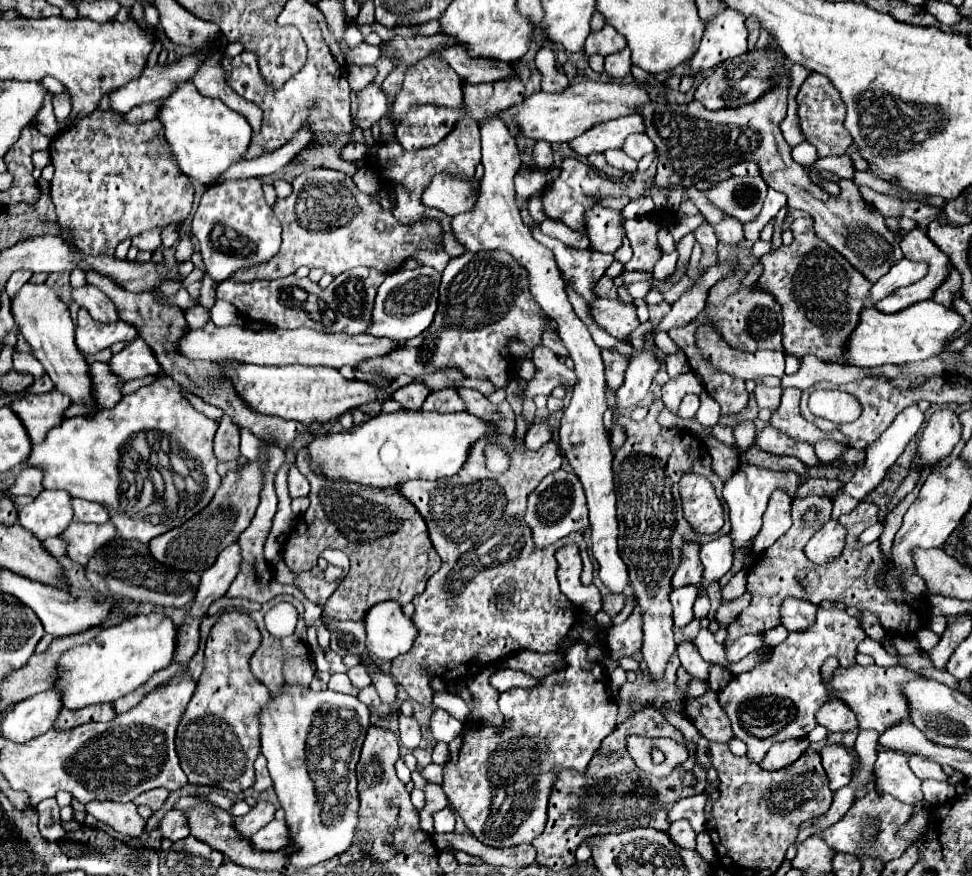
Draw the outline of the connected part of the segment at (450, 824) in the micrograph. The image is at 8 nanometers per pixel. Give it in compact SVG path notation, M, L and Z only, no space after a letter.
M448 807L433 814L434 829L436 833L447 833L454 831L455 817Z

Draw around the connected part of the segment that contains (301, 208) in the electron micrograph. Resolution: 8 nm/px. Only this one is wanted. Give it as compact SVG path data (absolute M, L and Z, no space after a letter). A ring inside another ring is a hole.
M313 169L313 173L299 175L293 181L293 193L287 199L279 199L273 211L283 227L281 251L273 257L273 261L269 261L269 265L261 265L261 269L253 269L253 273L245 273L245 277L233 277L233 281L253 281L253 277L281 279L293 275L301 265L311 269L323 267L333 277L355 267L373 267L383 273L393 273L401 269L403 263L415 255L415 251L441 249L441 225L437 221L425 219L425 223L417 221L415 225L401 225L391 211L385 211L371 195L361 193L349 175L333 169Z

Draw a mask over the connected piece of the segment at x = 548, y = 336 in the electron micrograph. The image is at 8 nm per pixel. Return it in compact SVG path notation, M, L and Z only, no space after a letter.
M545 331L545 335L543 335L543 345L545 345L545 347L549 347L553 353L557 353L557 355L559 355L559 357L563 357L563 359L567 359L567 357L569 357L569 351L565 349L563 341L561 341L553 331Z

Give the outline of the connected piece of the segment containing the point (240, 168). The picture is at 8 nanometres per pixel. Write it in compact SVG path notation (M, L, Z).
M303 127L299 129L295 135L293 135L293 141L289 141L285 147L273 151L273 153L263 153L261 157L257 159L249 159L249 161L239 161L239 163L233 163L227 171L221 173L221 179L215 181L217 183L223 183L227 179L247 179L247 177L257 177L257 179L265 179L269 175L277 175L281 173L281 169L285 169L291 159L303 149L305 143L309 143L313 137L311 129Z

